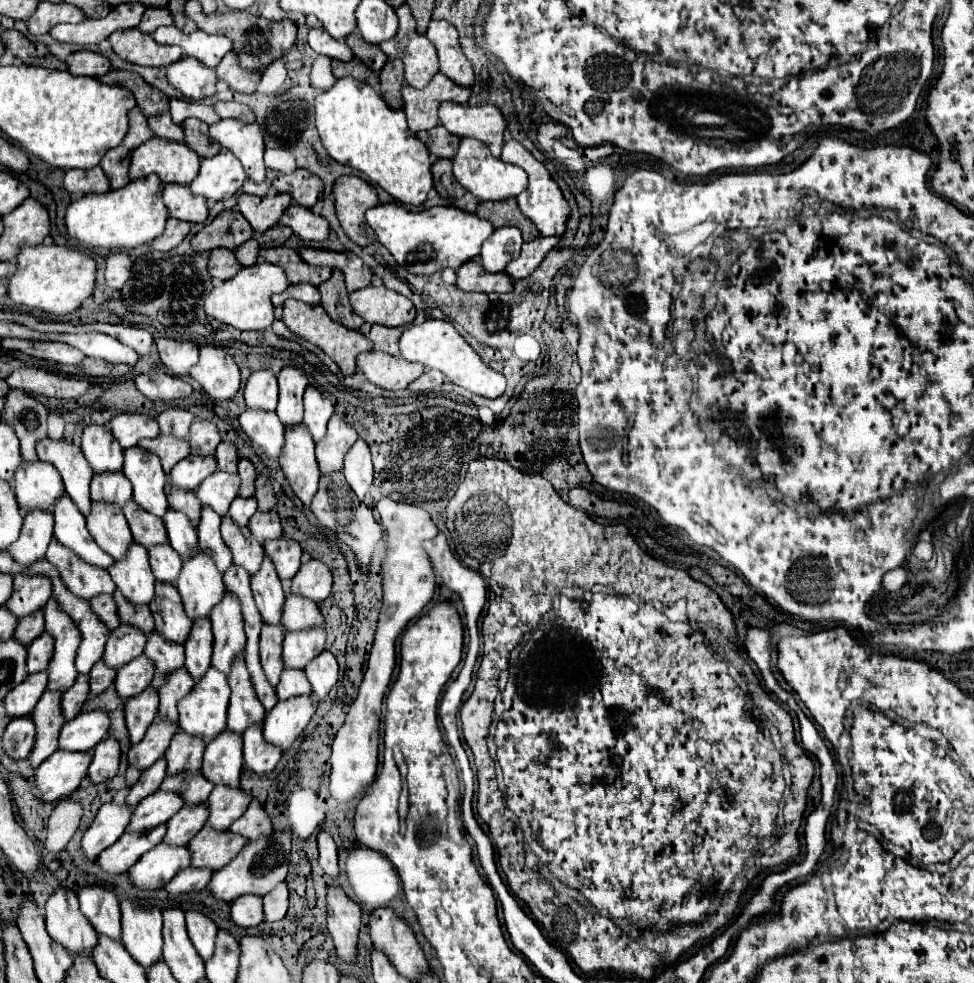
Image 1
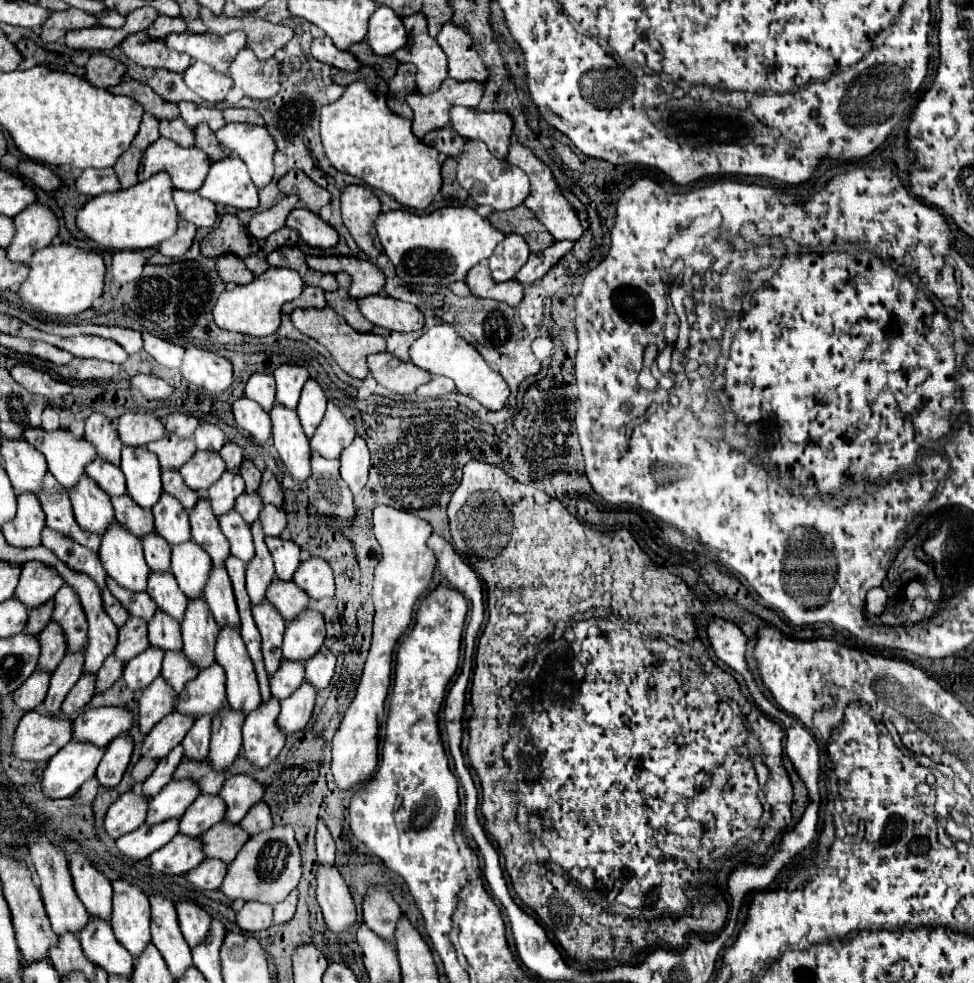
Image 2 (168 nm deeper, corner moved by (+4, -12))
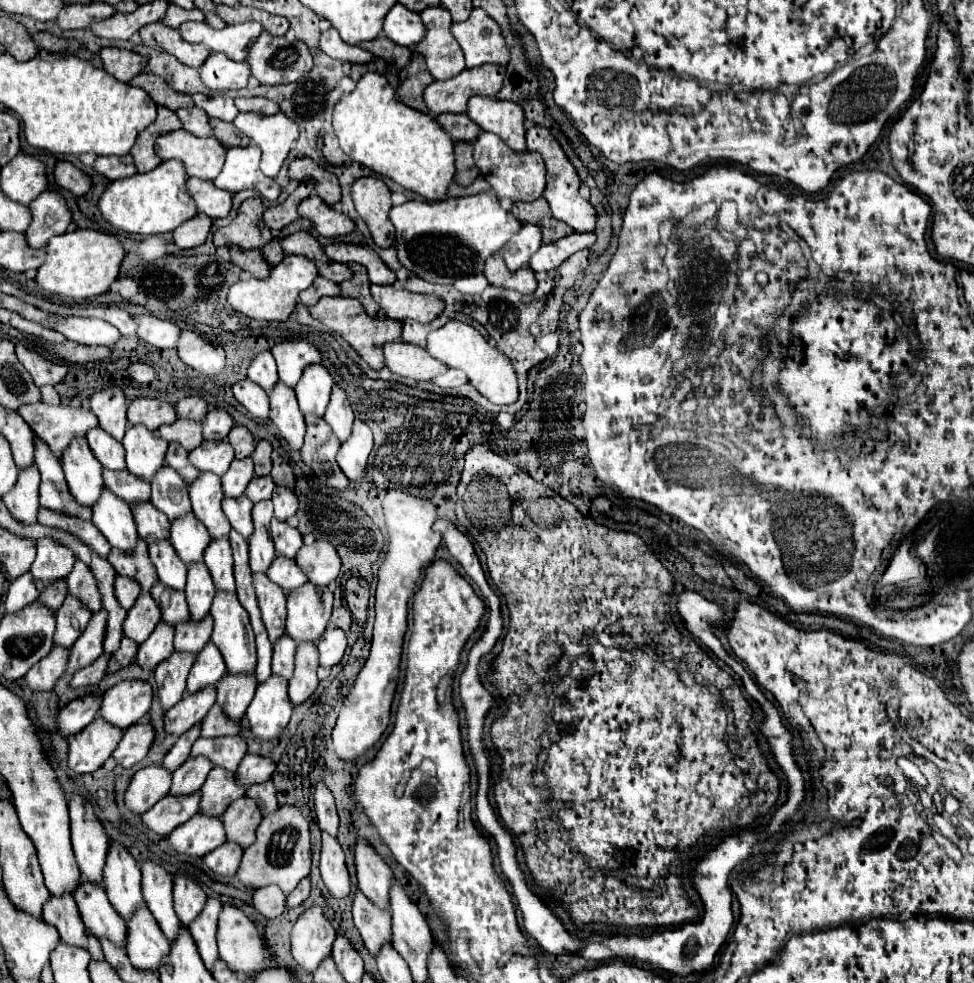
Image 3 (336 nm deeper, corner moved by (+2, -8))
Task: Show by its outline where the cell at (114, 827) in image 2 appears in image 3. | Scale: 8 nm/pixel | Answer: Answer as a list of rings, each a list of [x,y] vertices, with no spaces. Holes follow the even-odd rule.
[[[150,764],[138,770],[126,792],[126,806],[138,814],[146,812],[146,808],[152,808],[152,804],[170,792],[170,780],[172,772],[160,768],[160,764]]]

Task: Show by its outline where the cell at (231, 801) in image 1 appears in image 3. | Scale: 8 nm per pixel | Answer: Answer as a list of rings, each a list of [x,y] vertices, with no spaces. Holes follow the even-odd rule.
[[[246,754],[238,766],[238,780],[244,788],[252,784],[260,784],[272,776],[274,768],[276,768],[276,762],[272,758],[258,756],[258,754]]]

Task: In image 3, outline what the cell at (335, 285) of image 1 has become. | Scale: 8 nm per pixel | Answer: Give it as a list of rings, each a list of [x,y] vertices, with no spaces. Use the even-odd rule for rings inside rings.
[[[348,264],[348,266],[354,270],[354,278],[340,284],[342,296],[360,300],[372,318],[380,320],[386,318],[386,312],[382,312],[382,308],[378,308],[378,304],[374,304],[374,298],[370,296],[370,278],[366,276],[366,268],[362,268],[362,264]]]

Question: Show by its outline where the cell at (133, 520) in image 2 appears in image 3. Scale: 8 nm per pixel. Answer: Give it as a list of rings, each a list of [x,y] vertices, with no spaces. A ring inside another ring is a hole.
[[[108,468],[102,470],[104,484],[110,488],[116,496],[126,500],[128,504],[136,502],[148,502],[150,500],[150,482],[148,480],[136,480],[136,476],[130,476],[130,472],[110,472]]]

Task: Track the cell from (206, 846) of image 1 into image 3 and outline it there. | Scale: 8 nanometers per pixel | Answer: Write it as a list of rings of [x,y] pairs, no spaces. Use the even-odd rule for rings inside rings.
[[[248,796],[238,798],[222,814],[222,822],[224,822],[228,840],[238,842],[242,848],[248,848],[256,840],[256,828],[260,824],[260,820],[262,820],[260,806],[256,804],[256,800],[248,798]]]

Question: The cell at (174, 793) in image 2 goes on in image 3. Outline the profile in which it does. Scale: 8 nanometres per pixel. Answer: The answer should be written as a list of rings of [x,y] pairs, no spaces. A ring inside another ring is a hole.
[[[204,756],[188,758],[178,770],[174,770],[170,794],[192,794],[200,790],[212,768],[214,764],[210,764]]]

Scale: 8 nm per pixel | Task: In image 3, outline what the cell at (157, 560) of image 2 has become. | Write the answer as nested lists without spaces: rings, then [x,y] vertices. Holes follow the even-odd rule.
[[[150,502],[134,504],[132,514],[134,514],[136,526],[138,526],[140,538],[144,538],[148,544],[170,538],[170,520],[168,520],[168,516],[162,516],[162,512],[158,512],[158,508],[154,508],[154,504],[150,504]]]

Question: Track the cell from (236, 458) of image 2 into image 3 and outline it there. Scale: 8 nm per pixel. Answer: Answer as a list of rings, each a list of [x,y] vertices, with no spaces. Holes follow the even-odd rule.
[[[234,426],[228,434],[228,442],[234,446],[236,458],[246,458],[256,448],[256,442],[254,442],[254,438],[246,426]]]

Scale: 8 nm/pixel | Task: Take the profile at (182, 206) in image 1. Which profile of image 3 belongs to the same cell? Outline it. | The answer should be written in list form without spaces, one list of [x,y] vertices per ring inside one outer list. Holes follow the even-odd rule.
[[[188,178],[188,192],[196,200],[198,212],[208,214],[210,218],[224,218],[232,208],[232,194],[214,188],[214,182]]]

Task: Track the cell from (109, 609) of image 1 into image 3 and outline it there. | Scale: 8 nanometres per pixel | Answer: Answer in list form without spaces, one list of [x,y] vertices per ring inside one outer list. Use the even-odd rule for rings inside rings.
[[[116,576],[114,588],[116,588],[116,598],[122,604],[122,608],[130,610],[134,606],[134,602],[136,602],[138,594],[140,594],[138,584],[134,584],[134,580],[130,580],[128,576]]]

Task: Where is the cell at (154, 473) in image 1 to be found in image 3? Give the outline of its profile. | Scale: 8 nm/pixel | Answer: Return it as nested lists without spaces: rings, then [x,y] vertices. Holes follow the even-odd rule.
[[[134,424],[126,430],[122,440],[126,450],[126,468],[138,476],[152,480],[156,470],[164,464],[166,456],[166,440],[160,440],[158,432],[150,432],[142,424]]]

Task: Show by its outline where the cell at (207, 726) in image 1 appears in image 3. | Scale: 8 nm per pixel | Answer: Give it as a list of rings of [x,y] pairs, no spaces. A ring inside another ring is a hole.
[[[206,644],[206,648],[196,656],[194,666],[188,676],[188,694],[198,692],[204,686],[214,686],[226,674],[226,664],[222,654],[214,644]]]

